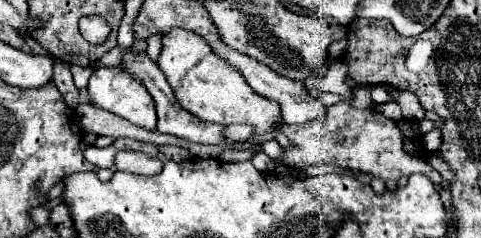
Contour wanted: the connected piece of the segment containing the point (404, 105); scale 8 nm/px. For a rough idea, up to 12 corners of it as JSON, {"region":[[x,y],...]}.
{"region":[[394,87],[386,90],[398,95],[397,103],[405,119],[421,121],[425,109],[409,91]]}

